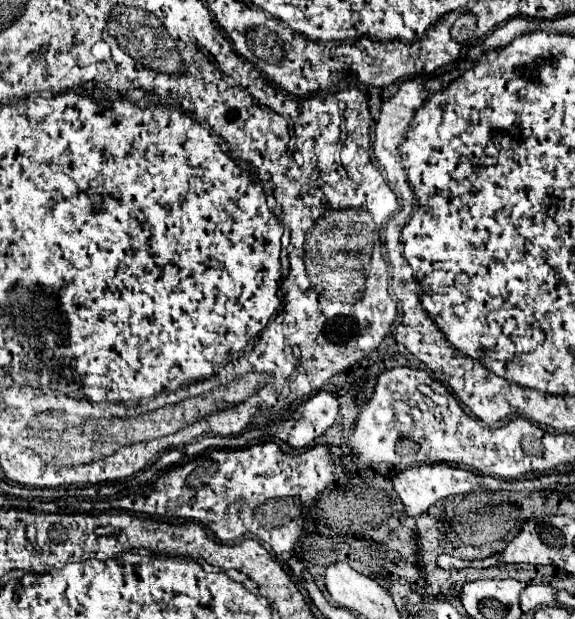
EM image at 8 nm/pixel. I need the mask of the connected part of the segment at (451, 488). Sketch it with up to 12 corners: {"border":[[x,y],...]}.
{"border":[[450,464],[406,468],[392,486],[408,516],[476,488],[476,476]]}

